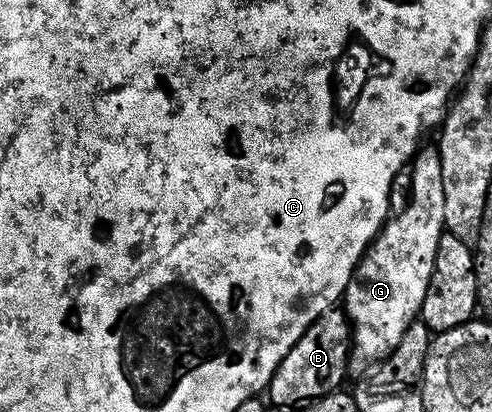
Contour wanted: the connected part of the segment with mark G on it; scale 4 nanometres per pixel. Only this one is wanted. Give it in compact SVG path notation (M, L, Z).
M422 149L411 166L413 202L399 216L394 215L379 233L353 274L343 299L351 325L353 347L350 371L368 371L397 350L410 326L418 321L434 275L439 240L446 233L443 166L440 151Z

